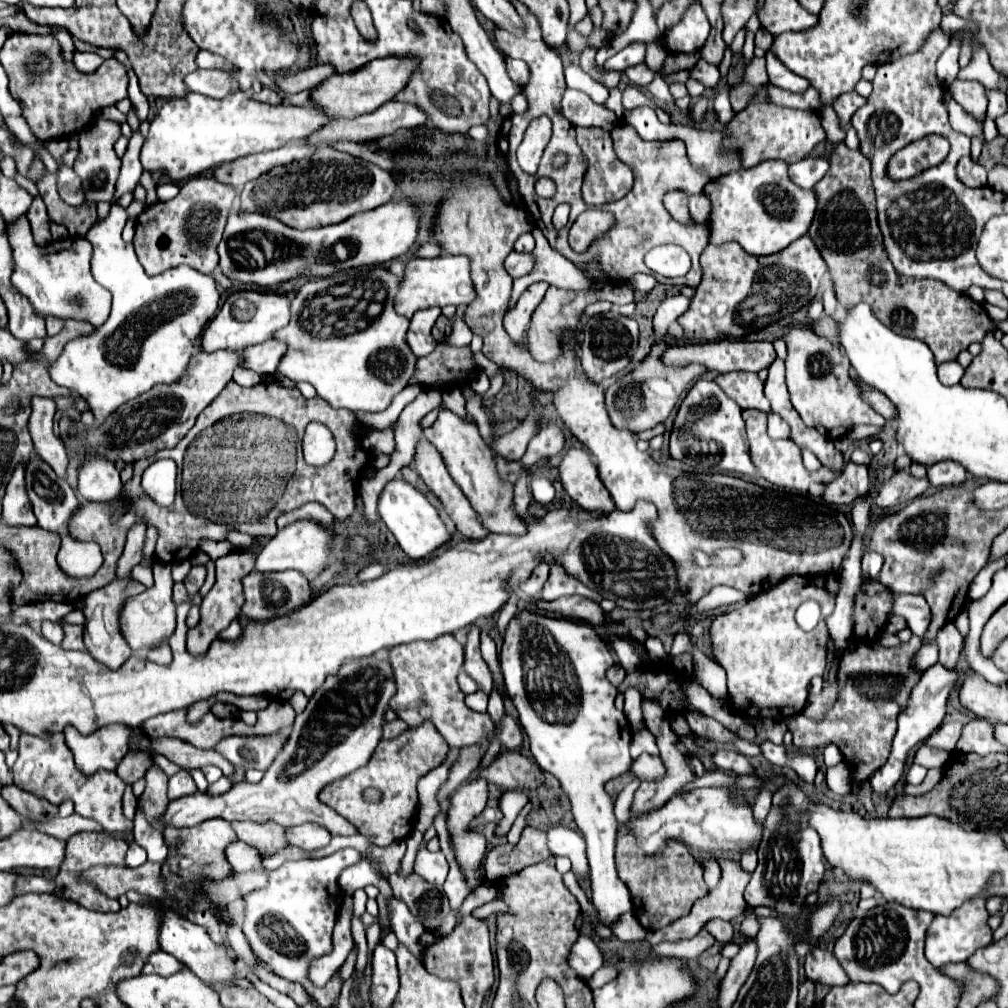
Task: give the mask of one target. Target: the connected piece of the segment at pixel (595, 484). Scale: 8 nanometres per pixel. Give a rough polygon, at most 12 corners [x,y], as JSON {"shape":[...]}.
{"shape":[[572,448],[560,464],[564,490],[584,510],[612,512],[590,454]]}

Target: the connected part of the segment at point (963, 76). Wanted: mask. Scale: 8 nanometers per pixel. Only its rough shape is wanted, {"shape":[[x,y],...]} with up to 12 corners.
{"shape":[[978,48],[960,80],[976,80],[986,90],[1004,88],[988,54]]}

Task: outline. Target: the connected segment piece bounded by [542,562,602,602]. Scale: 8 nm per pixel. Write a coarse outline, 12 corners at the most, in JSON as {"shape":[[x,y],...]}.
{"shape":[[550,562],[550,578],[544,584],[546,602],[562,596],[580,596],[594,602],[600,594],[578,578],[564,574],[558,562]]}

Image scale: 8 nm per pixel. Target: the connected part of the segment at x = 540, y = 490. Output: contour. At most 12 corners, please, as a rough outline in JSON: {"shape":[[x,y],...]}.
{"shape":[[544,476],[530,478],[531,494],[536,502],[550,504],[554,486]]}

